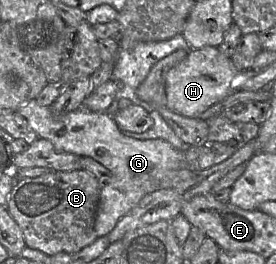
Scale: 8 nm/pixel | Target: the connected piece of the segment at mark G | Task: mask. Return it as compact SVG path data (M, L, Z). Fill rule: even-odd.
M36 99L20 106L17 112L24 117L38 138L49 140L55 148L79 157L91 157L111 172L111 179L103 184L97 207L94 229L97 237L108 235L118 221L126 215L147 194L160 189L163 172L186 169L185 147L182 150L174 148L162 139L137 140L121 134L112 116L105 113L95 113L81 107L61 116L54 116L50 107L40 105Z

